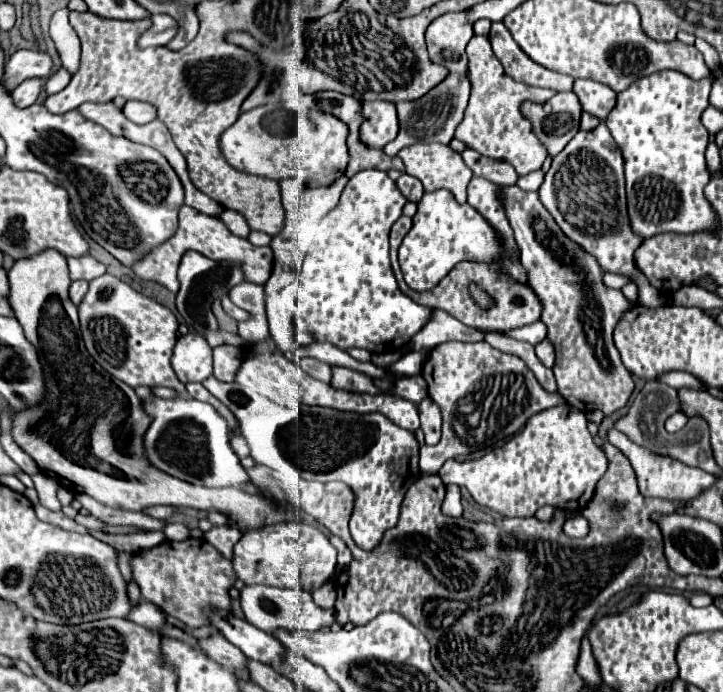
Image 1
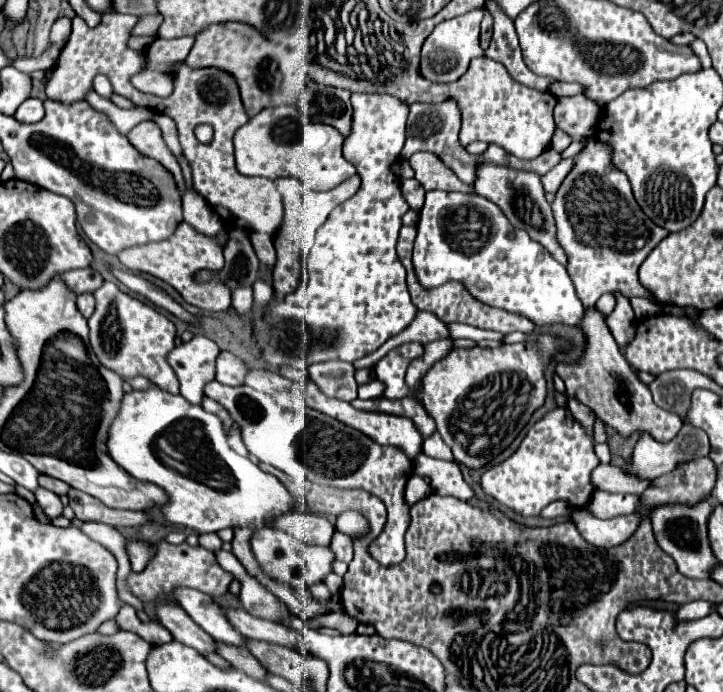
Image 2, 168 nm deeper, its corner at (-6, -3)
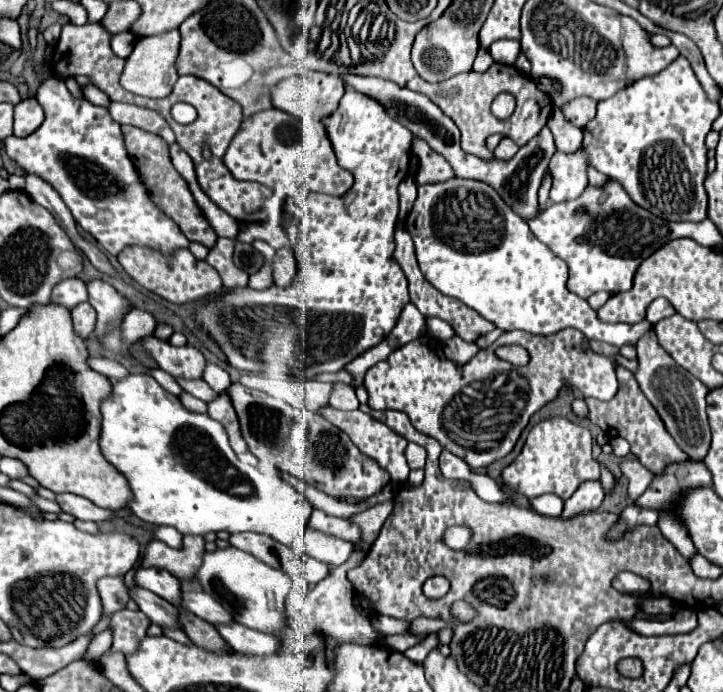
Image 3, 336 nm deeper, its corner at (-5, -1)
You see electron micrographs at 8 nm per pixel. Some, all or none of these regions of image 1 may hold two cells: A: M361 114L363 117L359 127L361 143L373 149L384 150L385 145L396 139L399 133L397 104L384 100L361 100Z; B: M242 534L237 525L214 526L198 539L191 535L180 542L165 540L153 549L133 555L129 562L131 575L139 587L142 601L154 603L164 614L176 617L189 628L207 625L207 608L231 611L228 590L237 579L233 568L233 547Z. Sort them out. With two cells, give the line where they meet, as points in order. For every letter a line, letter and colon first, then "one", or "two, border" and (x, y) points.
A: one
B: two, border (200, 536), (211, 543), (232, 562)

